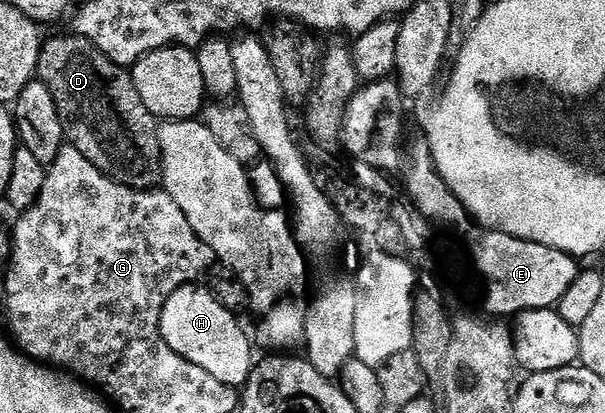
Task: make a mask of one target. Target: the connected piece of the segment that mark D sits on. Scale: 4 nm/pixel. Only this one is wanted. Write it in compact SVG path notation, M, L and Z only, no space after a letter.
M77 34L69 35L54 36L51 40L49 37L43 43L40 50L40 58L38 59L38 71L36 73L37 79L41 80L44 86L48 86L48 90L52 92L52 98L56 102L56 110L60 114L62 130L69 147L80 150L80 154L84 154L84 158L88 158L88 162L92 162L92 166L96 166L96 170L100 170L105 176L111 176L113 180L117 180L120 184L127 184L129 188L141 188L143 190L157 189L162 179L162 151L160 150L160 142L158 141L160 124L148 110L148 106L144 106L144 102L140 102L140 94L136 94L133 75L116 62L109 60L100 50L96 50L96 46L92 46L92 42L88 42L84 37Z

